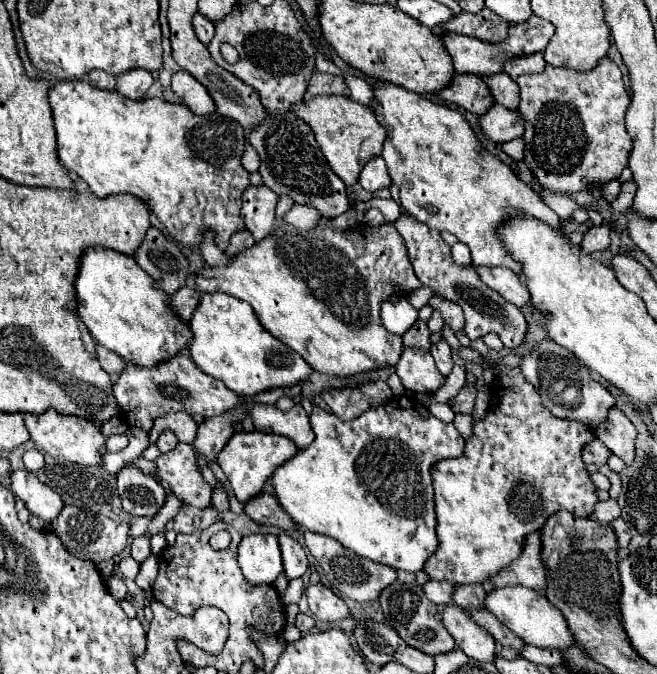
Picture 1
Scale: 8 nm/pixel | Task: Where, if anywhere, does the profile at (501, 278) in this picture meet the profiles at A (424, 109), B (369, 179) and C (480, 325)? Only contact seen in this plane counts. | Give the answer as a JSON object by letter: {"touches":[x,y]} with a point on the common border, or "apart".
{"A":{"touches":[496,265]},"B":"apart","C":{"touches":[495,289]}}

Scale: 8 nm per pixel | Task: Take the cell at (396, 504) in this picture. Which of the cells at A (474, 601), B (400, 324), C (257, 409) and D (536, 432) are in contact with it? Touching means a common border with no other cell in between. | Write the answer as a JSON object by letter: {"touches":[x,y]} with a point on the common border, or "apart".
{"A":"apart","B":"apart","C":{"touches":[313,431]},"D":{"touches":[434,499]}}

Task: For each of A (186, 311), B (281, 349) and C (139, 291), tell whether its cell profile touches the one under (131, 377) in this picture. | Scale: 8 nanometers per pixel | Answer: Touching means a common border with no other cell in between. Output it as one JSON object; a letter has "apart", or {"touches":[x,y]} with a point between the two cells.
{"A":"apart","B":{"touches":[213,376]},"C":{"touches":[158,363]}}

